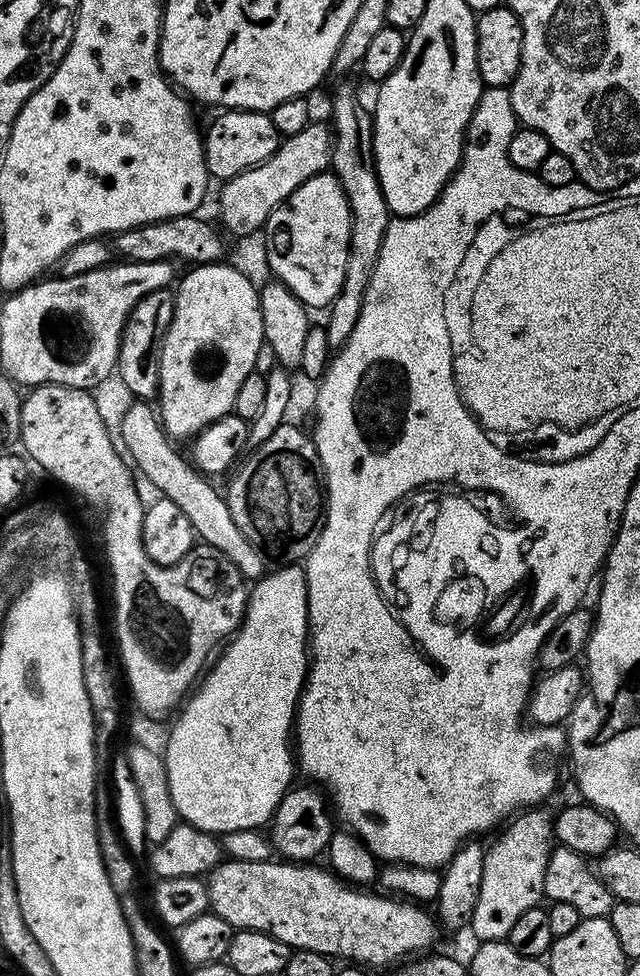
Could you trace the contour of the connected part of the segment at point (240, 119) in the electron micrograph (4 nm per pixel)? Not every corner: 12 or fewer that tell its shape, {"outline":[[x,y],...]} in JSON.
{"outline":[[224,110],[203,133],[209,177],[266,162],[282,137],[267,112]]}

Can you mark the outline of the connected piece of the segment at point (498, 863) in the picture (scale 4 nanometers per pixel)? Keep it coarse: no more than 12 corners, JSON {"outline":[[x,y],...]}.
{"outline":[[532,806],[487,845],[470,932],[507,940],[545,899],[554,816]]}

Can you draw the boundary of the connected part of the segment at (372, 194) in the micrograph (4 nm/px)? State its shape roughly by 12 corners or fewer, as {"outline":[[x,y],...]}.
{"outline":[[332,100],[330,168],[352,208],[328,343],[348,341],[378,266],[390,213],[372,153],[372,116]]}

